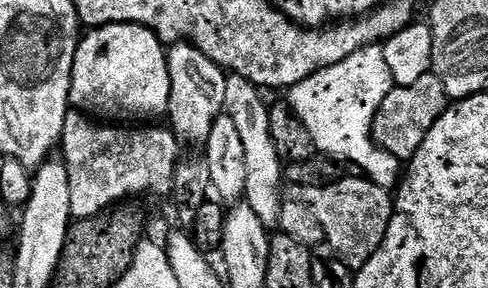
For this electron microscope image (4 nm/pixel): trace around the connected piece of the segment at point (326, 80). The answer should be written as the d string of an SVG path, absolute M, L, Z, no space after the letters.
M378 44L354 51L354 55L342 59L342 63L334 63L334 67L319 69L310 75L310 79L302 79L302 83L287 90L286 101L296 117L306 123L306 129L310 131L321 154L341 162L353 161L360 168L357 170L362 171L368 180L392 191L401 180L402 162L387 149L377 145L372 124L393 87L383 44Z

